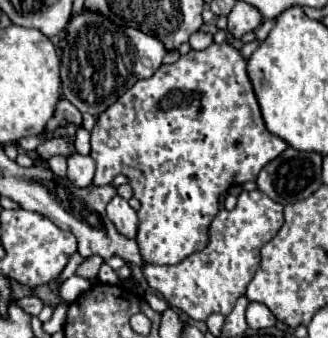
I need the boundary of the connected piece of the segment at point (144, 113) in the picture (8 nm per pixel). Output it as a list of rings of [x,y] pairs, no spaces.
[[[221,42],[221,44],[211,44],[205,50],[191,50],[189,54],[181,56],[175,64],[163,64],[151,78],[135,82],[113,106],[109,106],[103,114],[97,116],[97,124],[95,124],[93,132],[91,132],[91,158],[97,164],[93,184],[95,186],[105,186],[117,174],[125,174],[129,178],[129,186],[133,188],[135,198],[141,202],[141,208],[137,212],[139,214],[137,244],[139,244],[143,260],[153,262],[153,264],[177,264],[185,256],[205,248],[205,244],[207,244],[207,228],[209,228],[211,220],[215,218],[215,214],[219,212],[219,198],[223,194],[227,194],[229,186],[245,184],[247,180],[255,180],[257,174],[261,172],[261,168],[265,164],[269,164],[273,158],[277,158],[285,148],[287,148],[285,140],[281,140],[279,136],[271,134],[265,128],[261,108],[259,108],[257,96],[255,96],[255,90],[253,90],[253,84],[251,84],[251,78],[249,78],[249,72],[247,72],[247,60],[243,58],[243,54],[233,44]]]

